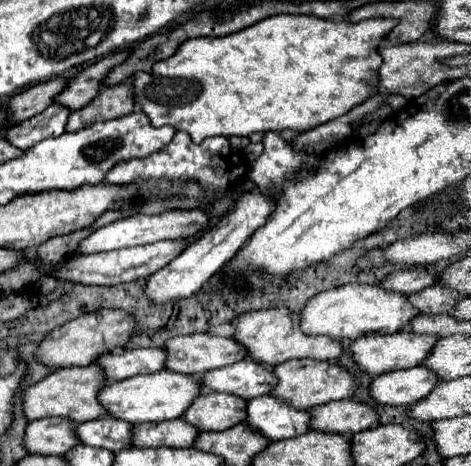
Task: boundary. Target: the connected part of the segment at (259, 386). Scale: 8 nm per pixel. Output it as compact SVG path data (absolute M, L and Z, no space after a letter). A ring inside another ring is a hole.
M252 359L220 367L218 371L208 371L200 377L200 385L204 391L230 393L246 401L260 395L268 395L274 383L276 381L272 371L266 371L260 363L254 363Z

